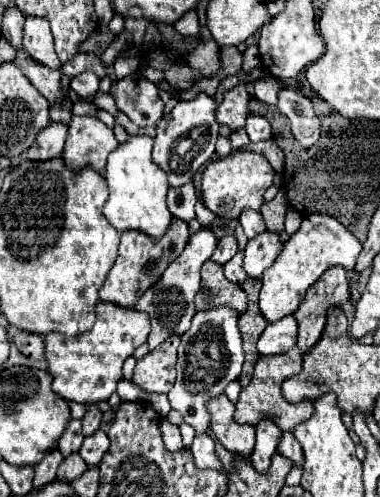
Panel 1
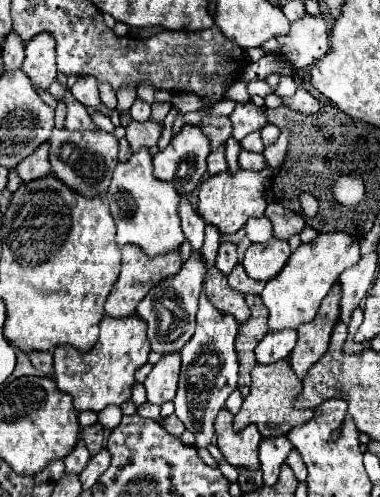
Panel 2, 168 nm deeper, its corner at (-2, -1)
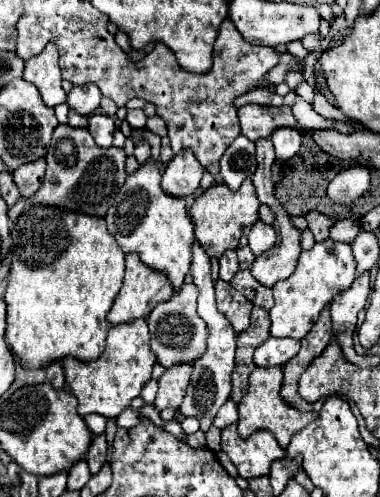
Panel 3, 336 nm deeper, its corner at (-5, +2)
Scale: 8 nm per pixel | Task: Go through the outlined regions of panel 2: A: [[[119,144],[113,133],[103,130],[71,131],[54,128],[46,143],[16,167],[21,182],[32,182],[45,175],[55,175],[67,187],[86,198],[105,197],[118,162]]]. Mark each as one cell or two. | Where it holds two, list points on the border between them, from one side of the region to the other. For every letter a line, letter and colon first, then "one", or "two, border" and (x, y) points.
A: two, border (48, 141), (48, 161), (51, 173)

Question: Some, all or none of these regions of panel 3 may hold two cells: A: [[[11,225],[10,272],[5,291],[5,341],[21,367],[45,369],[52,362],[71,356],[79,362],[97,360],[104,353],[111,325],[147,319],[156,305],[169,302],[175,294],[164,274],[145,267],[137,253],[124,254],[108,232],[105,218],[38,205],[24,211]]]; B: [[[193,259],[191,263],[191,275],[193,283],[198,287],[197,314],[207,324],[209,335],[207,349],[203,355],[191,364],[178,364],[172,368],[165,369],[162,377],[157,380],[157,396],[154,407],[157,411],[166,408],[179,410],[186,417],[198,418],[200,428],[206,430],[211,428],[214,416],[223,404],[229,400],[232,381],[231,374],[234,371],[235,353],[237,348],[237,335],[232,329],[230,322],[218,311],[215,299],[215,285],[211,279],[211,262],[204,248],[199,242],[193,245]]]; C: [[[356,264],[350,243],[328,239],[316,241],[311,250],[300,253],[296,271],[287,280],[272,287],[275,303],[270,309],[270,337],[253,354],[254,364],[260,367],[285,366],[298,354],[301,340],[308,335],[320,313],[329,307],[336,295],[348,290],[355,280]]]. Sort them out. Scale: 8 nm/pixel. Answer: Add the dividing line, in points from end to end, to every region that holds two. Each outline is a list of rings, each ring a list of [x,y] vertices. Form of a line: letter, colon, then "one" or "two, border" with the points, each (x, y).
A: two, border (125, 255), (122, 284), (106, 315), (106, 320), (111, 324)
B: two, border (193, 365), (187, 387), (179, 409)
C: two, border (271, 337), (292, 337), (300, 341)

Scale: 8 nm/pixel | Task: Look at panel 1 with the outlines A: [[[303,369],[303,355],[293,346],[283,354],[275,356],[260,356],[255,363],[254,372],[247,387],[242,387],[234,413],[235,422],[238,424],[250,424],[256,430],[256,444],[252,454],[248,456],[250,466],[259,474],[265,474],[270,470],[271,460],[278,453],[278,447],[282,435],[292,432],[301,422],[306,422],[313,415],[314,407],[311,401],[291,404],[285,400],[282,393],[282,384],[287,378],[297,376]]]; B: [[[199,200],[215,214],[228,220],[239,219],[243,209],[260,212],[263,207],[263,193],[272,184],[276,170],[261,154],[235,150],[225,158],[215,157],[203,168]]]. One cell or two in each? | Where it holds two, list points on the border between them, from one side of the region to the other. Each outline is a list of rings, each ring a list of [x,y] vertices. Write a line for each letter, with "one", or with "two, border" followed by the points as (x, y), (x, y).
A: two, border (254, 426), (261, 419), (270, 419), (284, 432)
B: one

